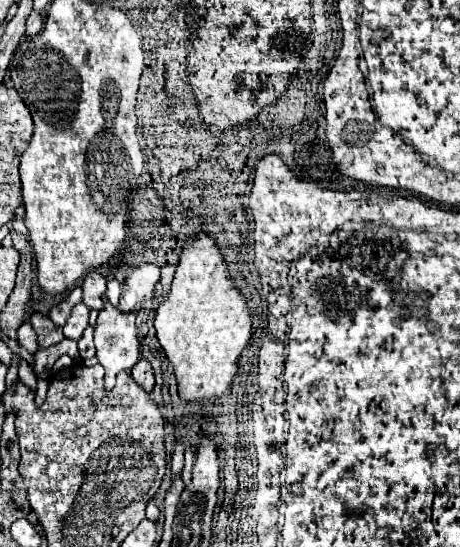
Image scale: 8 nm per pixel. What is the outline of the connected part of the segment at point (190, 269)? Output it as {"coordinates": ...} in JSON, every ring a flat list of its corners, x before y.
{"coordinates":[[197,233,183,243,183,251,179,257,179,265,171,283,171,291,159,303,155,317,157,339,165,349,169,361,175,367,175,377,179,383,179,395,185,401,201,401,211,397,221,397,231,389,231,381,235,377,235,363,243,351,243,335,249,325,243,321,243,295,231,281,225,259,217,247,217,243,207,233]]}

